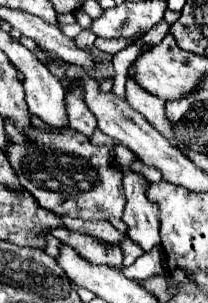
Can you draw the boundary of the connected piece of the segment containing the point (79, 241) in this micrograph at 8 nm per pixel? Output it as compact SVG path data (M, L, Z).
M65 226L51 228L49 230L55 238L65 242L67 246L75 248L81 252L85 260L91 260L93 264L109 264L109 266L123 266L123 248L117 244L109 244L101 238L93 238L87 234L77 234Z

